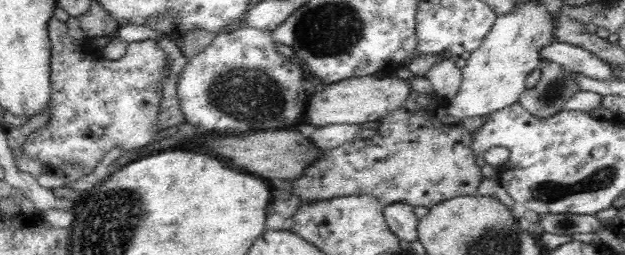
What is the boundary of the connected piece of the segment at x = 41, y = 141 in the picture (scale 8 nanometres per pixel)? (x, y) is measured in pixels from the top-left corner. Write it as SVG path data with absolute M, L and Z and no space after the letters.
M53 16L49 23L47 23L47 30L49 30L49 40L51 40L51 99L47 103L47 108L51 109L51 115L49 121L44 127L41 127L37 132L31 133L29 138L26 139L25 143L22 145L21 153L31 156L35 160L45 162L49 164L48 169L55 169L56 167L63 167L67 164L74 164L79 162L83 164L85 168L85 175L91 173L94 167L103 159L103 156L111 150L113 147L119 147L124 152L129 151L129 149L135 149L135 147L143 147L145 143L149 143L153 137L155 137L155 125L157 125L157 117L159 117L159 103L162 97L162 79L168 76L170 69L170 64L168 63L167 53L165 50L157 43L157 40L146 39L142 41L129 42L128 48L126 49L126 54L123 55L121 59L115 61L97 59L90 56L83 46L77 46L73 43L71 36L69 36L67 25L65 22L61 22Z

